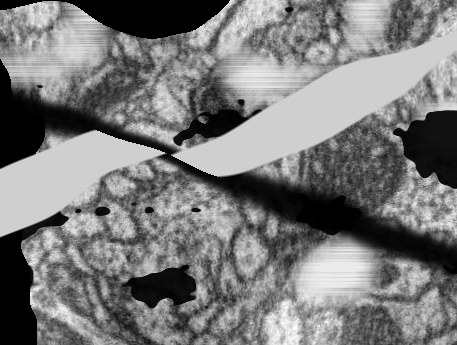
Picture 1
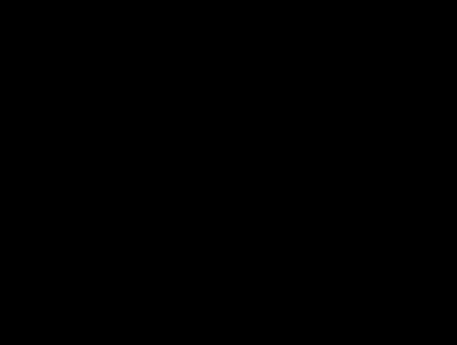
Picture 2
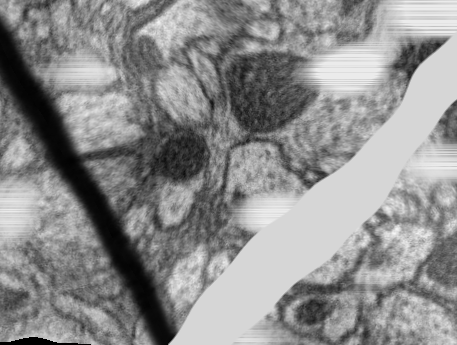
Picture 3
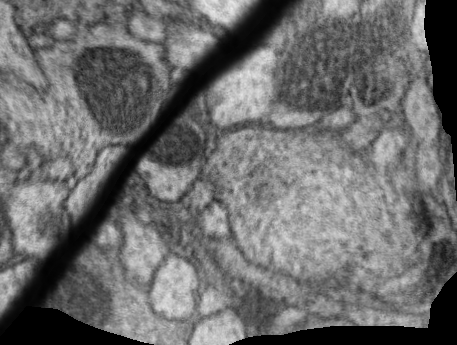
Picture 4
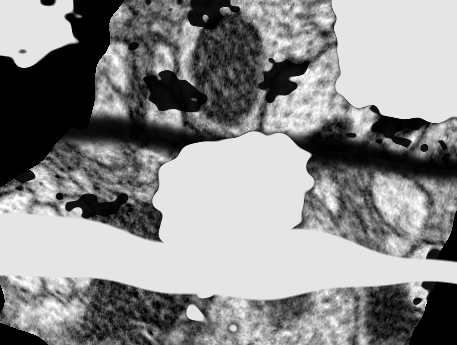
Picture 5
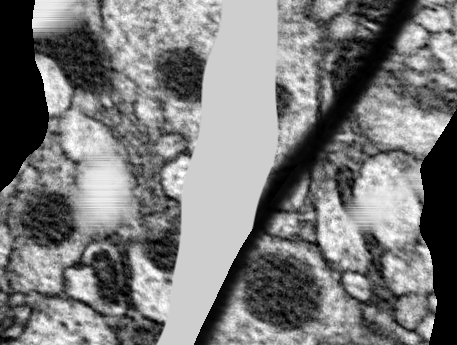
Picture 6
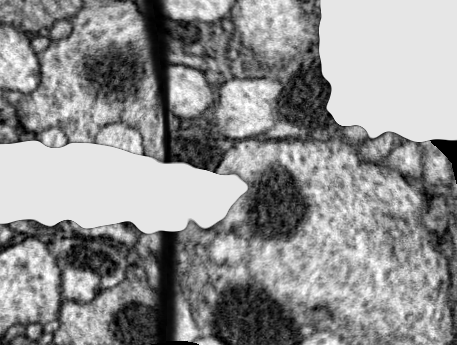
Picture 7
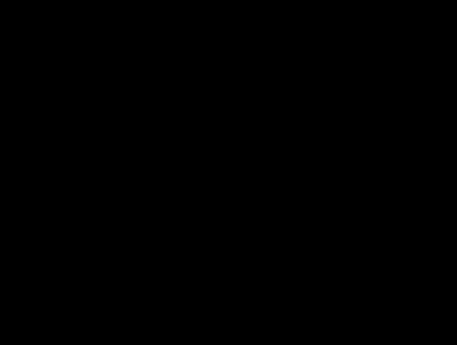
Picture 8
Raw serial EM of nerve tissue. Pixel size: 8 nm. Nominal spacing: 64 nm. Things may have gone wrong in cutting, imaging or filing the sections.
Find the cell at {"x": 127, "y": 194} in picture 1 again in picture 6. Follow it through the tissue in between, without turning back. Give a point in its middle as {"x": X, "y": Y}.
{"x": 341, "y": 28}

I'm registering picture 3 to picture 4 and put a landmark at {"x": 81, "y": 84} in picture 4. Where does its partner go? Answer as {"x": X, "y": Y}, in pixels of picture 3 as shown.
{"x": 311, "y": 89}

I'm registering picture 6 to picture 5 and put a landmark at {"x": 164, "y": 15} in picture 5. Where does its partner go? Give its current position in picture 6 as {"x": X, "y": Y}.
{"x": 364, "y": 322}

